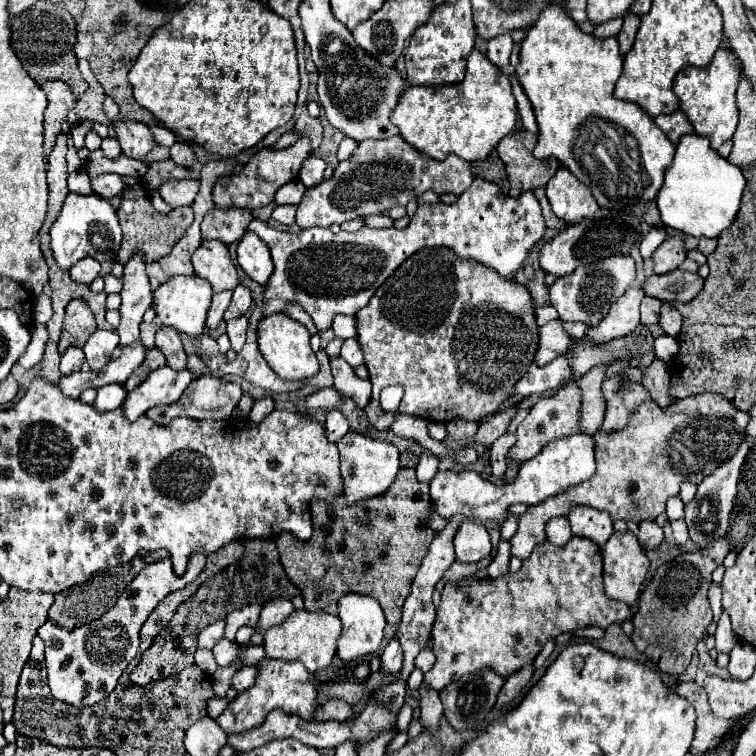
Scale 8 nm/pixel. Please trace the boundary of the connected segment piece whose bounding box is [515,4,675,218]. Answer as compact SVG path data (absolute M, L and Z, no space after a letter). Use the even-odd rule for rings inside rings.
M551 4L527 30L527 36L521 44L521 64L517 66L515 74L537 116L539 140L533 148L533 156L537 156L537 160L547 160L551 156L557 158L577 176L581 184L591 190L599 206L641 218L647 210L647 204L657 198L663 186L663 170L673 160L675 144L657 128L657 124L653 124L651 116L645 116L645 112L637 108L637 104L629 104L613 96L621 66L623 58L617 38L597 40L591 34L583 34L565 14L563 4Z

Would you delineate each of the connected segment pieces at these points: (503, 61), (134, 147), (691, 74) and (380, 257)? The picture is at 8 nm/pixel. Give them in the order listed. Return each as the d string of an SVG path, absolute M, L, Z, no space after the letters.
M503 34L499 38L491 38L487 42L487 58L497 64L499 68L501 66L509 66L509 56L511 56L511 48L513 48L513 40L509 34Z
M109 96L105 98L105 114L115 126L117 140L121 144L123 154L129 158L135 158L135 160L145 160L149 150L155 146L149 128L135 120L123 120L119 106Z
M719 48L707 68L689 66L675 76L673 92L679 98L679 110L685 112L687 120L695 128L695 134L709 138L713 150L717 150L723 142L731 140L737 128L739 112L735 104L735 92L739 84L739 72L739 60L727 48Z
M475 178L455 204L419 204L409 226L403 230L363 226L359 232L341 230L333 234L329 228L313 226L293 234L275 230L259 218L253 218L247 230L255 232L269 246L275 264L275 272L265 286L263 314L285 312L285 306L297 300L311 314L317 330L323 332L331 328L333 316L355 316L357 308L369 302L373 292L399 264L423 248L445 246L463 260L475 260L493 268L503 278L513 278L529 250L543 238L545 220L533 192L511 198L503 196L495 184Z

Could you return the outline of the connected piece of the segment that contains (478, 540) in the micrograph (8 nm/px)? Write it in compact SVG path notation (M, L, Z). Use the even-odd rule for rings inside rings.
M463 522L455 534L455 560L475 564L491 554L489 532L477 522Z

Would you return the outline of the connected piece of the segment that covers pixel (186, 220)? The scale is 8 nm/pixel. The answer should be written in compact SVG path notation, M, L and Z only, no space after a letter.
M135 184L135 186L127 188L123 192L123 200L121 200L121 206L117 212L119 212L119 222L123 228L123 242L121 242L121 250L117 254L117 262L121 262L121 264L127 264L127 256L133 252L141 252L145 262L161 260L165 256L165 252L169 252L169 248L173 248L173 244L185 234L185 228L189 228L189 224L193 222L191 206L171 210L169 214L155 212L149 198L145 196L145 184Z

